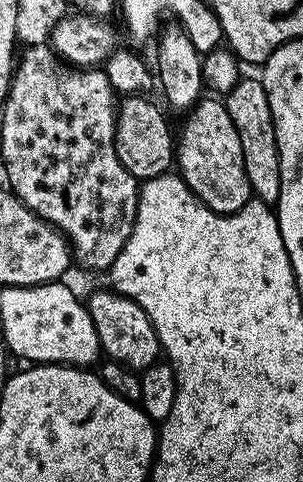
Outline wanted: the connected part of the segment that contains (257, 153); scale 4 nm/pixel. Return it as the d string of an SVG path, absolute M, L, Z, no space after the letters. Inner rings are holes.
M240 78L239 82L233 85L233 89L226 92L225 102L229 118L233 120L233 125L237 129L237 138L241 140L241 157L245 157L245 177L249 177L252 196L268 205L278 204L281 193L281 165L277 149L277 133L273 125L273 113L269 109L269 97L262 82L258 78Z

